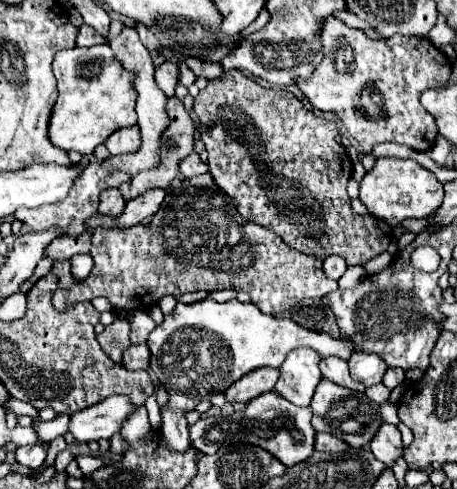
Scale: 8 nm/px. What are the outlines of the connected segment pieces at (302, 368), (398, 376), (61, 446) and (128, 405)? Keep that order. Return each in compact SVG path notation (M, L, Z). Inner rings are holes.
M306 347L290 351L280 367L280 379L274 391L294 405L310 405L314 389L322 381L318 369L320 359L316 351Z
M390 367L390 369L386 371L384 379L382 379L382 383L384 383L388 389L398 387L402 381L404 381L404 371L402 371L402 369L398 369L398 367L396 367L396 369L392 369L392 367Z
M57 437L50 443L47 457L45 459L45 464L50 467L54 465L54 457L60 453L60 451L64 451L66 449L66 441L64 441L64 437Z
M106 397L98 405L74 413L70 421L70 433L76 437L78 443L110 439L114 433L120 431L120 425L126 421L128 413L134 413L134 409L136 405L132 405L130 397Z

